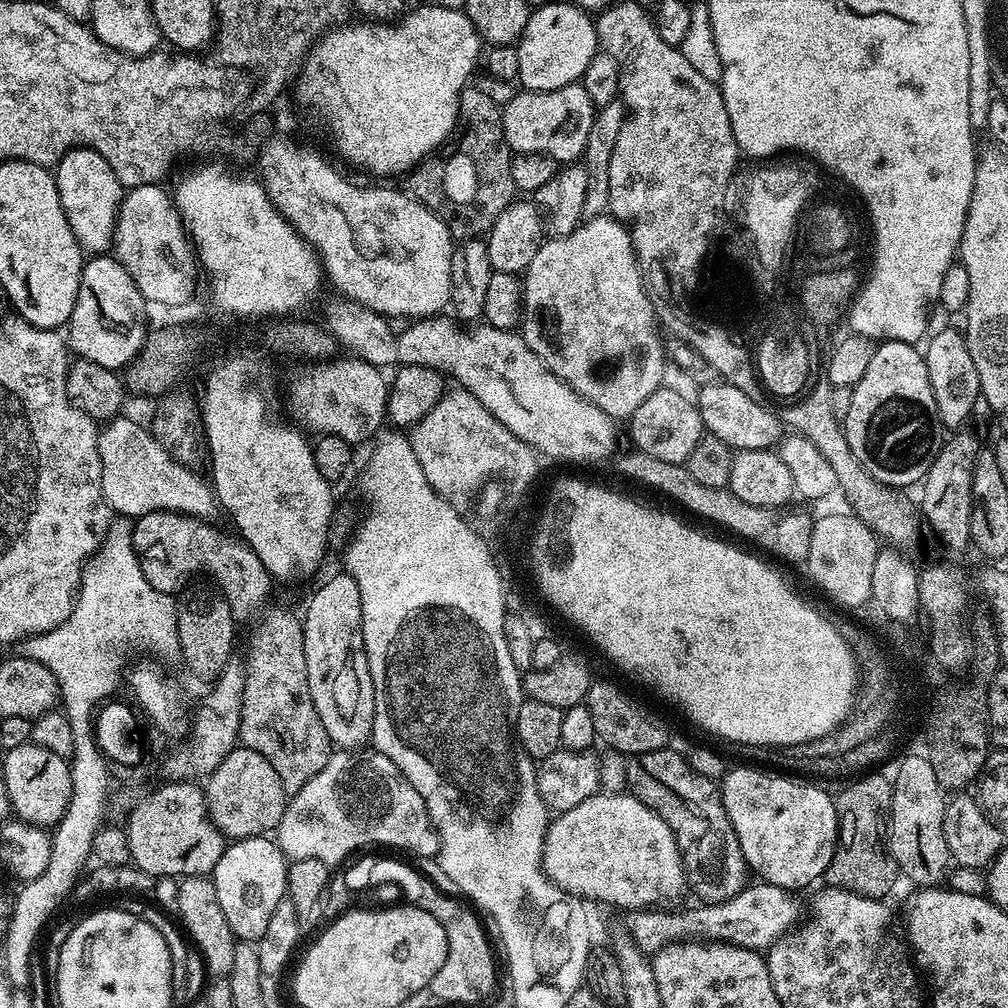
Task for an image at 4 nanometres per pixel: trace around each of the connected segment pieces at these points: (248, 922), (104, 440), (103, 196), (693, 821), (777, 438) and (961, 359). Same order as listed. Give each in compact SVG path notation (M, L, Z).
M251 836L229 843L218 866L212 871L214 890L218 890L218 903L230 930L237 941L258 942L266 934L266 926L274 915L274 906L285 899L288 891L288 865L284 852L275 839L268 836Z
M121 414L99 429L96 442L102 462L102 494L109 509L124 518L139 518L151 512L183 512L211 521L218 512L216 493L199 471L178 463L147 427Z
M75 148L54 165L54 175L66 222L70 222L81 249L88 254L107 253L116 238L116 219L125 193L114 170L110 170L110 162L93 148Z
M671 747L659 748L656 752L647 752L641 756L633 756L627 761L628 779L627 787L631 795L637 796L650 810L663 818L666 826L670 828L676 846L680 851L680 861L684 864L684 878L687 887L697 896L697 901L706 904L726 902L737 896L749 883L750 869L742 854L742 846L734 834L734 826L726 814L724 797L720 795L717 781L702 778L688 765L687 759L676 752L671 752Z
M725 382L703 385L699 389L698 407L705 429L711 435L722 438L722 442L729 444L734 450L742 448L758 450L779 445L782 440L782 433L780 434L782 421L779 415L775 411L763 408L754 397L747 396L744 391L743 387L735 388Z
M952 328L934 332L927 337L922 348L926 374L930 378L930 390L934 390L934 406L938 406L938 418L945 429L960 430L965 427L963 424L975 410L976 403L979 405L982 400L978 369L974 367L974 358L970 358L970 350L957 329L956 332Z

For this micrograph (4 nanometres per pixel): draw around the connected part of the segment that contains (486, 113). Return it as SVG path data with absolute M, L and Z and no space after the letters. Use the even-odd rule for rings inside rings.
M471 86L460 91L460 118L458 121L458 137L460 141L456 149L443 160L440 154L433 154L419 165L420 192L419 200L436 216L441 216L446 226L452 231L457 241L463 242L473 238L480 238L492 227L492 223L506 210L506 206L514 199L514 189L510 178L510 162L513 151L508 147L504 131L502 130L502 108L486 98L481 91Z

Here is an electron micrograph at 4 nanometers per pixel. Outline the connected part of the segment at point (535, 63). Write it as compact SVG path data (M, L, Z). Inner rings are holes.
M571 2L544 4L529 11L526 30L522 30L514 47L518 54L519 83L527 91L558 90L577 83L596 56L596 25L587 11L574 7Z

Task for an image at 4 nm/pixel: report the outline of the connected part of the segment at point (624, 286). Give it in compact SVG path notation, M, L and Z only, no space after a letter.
M611 215L595 216L593 220L584 220L580 227L575 228L570 234L548 238L543 241L534 254L534 262L530 262L528 269L522 273L522 287L524 290L524 307L522 309L522 335L530 350L544 360L544 364L560 380L564 380L582 398L589 400L598 410L602 410L606 415L613 418L631 418L634 410L650 398L657 388L661 387L664 376L664 360L666 364L666 348L660 345L661 329L655 311L652 309L652 297L646 291L646 280L637 264L636 250L632 247L632 238L628 234L628 229L619 220Z

